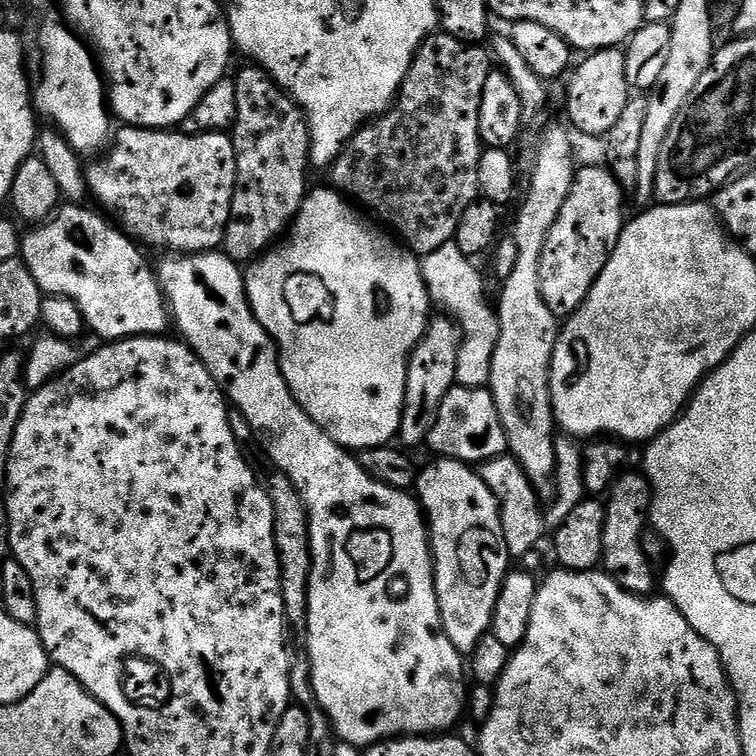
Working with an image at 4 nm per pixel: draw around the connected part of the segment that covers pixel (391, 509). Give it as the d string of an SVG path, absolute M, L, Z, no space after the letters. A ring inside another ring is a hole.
M213 250L199 254L176 254L172 260L164 260L158 267L158 279L160 287L164 289L164 298L168 301L171 319L180 327L179 335L183 343L187 344L196 357L199 358L210 370L210 374L220 385L225 397L230 401L231 407L246 418L246 422L252 428L252 435L258 441L265 457L275 464L281 472L284 472L294 482L294 486L300 491L304 499L304 505L308 511L308 533L310 534L310 546L312 547L312 569L310 570L310 582L308 583L308 626L306 629L306 643L308 657L312 659L312 685L316 701L320 709L327 714L332 723L332 731L341 741L348 744L364 744L371 746L386 740L395 740L406 736L430 736L444 734L460 720L460 715L465 715L466 705L470 700L470 684L466 679L466 660L460 657L456 649L453 637L444 629L444 623L440 617L440 603L436 597L436 574L432 563L432 546L430 543L430 528L426 523L425 513L422 511L417 497L408 492L399 492L396 488L386 486L378 482L369 472L363 468L359 459L349 449L343 448L338 442L334 442L298 406L298 402L292 397L290 386L280 369L280 362L275 343L266 329L260 325L258 318L252 313L252 303L248 300L248 289L244 287L245 273L241 265L230 257L225 256L223 251Z

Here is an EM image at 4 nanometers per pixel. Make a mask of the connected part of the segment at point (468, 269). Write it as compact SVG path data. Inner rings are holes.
M453 242L438 246L428 256L420 260L424 284L429 297L441 304L443 311L455 319L461 334L458 350L456 382L461 388L482 388L490 382L490 366L494 362L494 350L498 346L500 317L497 309L488 301L484 293L484 280L473 261Z

